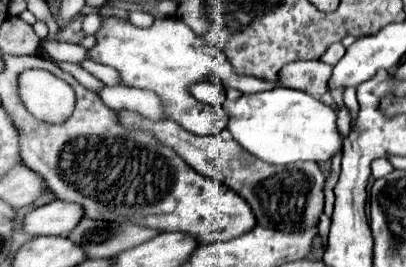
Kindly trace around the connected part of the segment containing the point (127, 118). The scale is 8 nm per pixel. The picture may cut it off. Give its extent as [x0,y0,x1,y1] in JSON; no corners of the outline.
[118,110,324,230]

